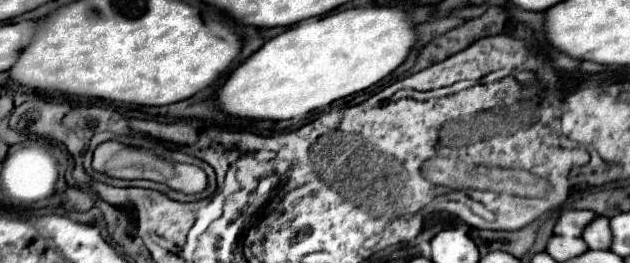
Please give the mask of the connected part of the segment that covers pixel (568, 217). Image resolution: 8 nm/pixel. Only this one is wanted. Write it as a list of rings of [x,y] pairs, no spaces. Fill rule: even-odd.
[[[567,210],[559,216],[559,220],[555,222],[555,234],[565,234],[565,236],[581,236],[583,226],[589,224],[589,220],[593,220],[595,214],[589,210]]]

